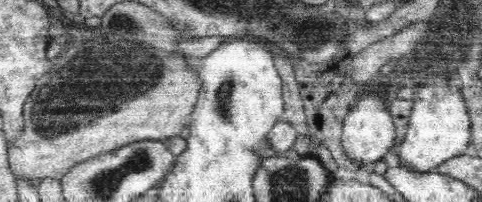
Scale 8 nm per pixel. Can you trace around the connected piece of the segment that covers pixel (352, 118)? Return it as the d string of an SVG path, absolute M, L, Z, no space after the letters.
M371 92L363 93L352 105L348 115L344 117L342 123L342 147L347 158L352 163L358 163L360 167L366 167L368 163L381 161L390 149L394 149L396 128L389 112L389 108L384 105L386 100Z

